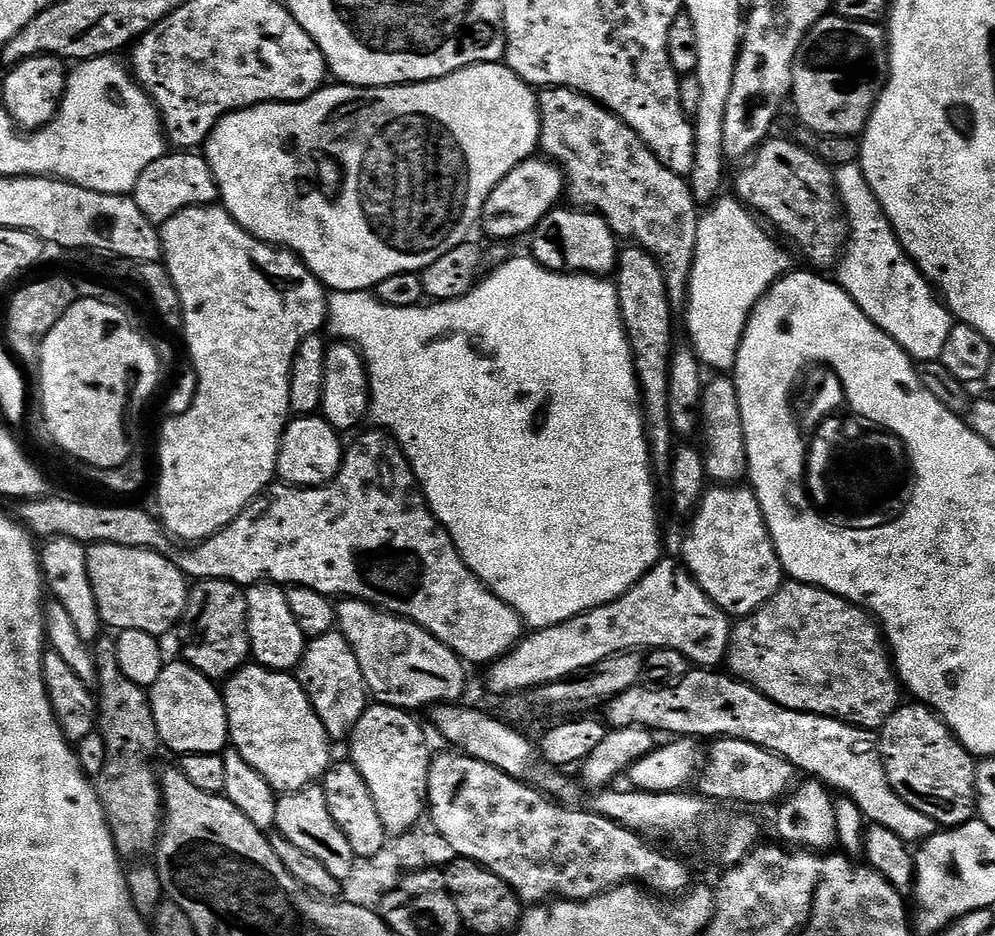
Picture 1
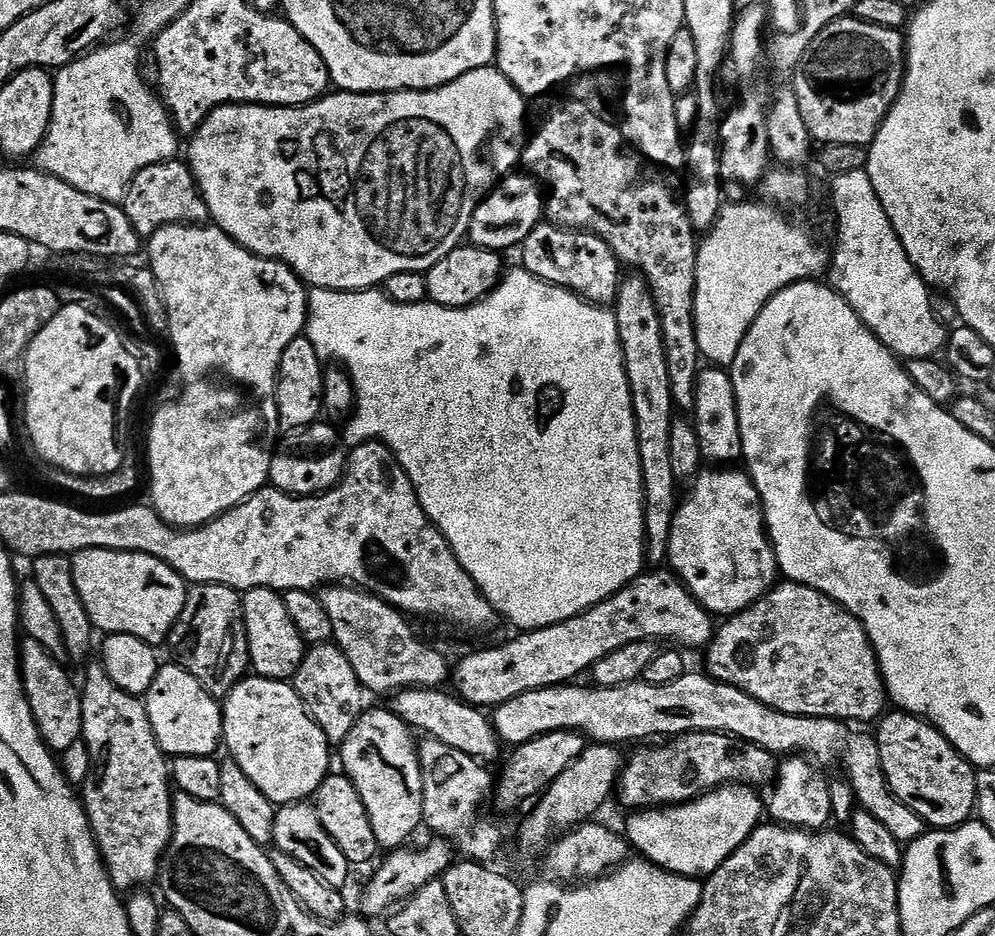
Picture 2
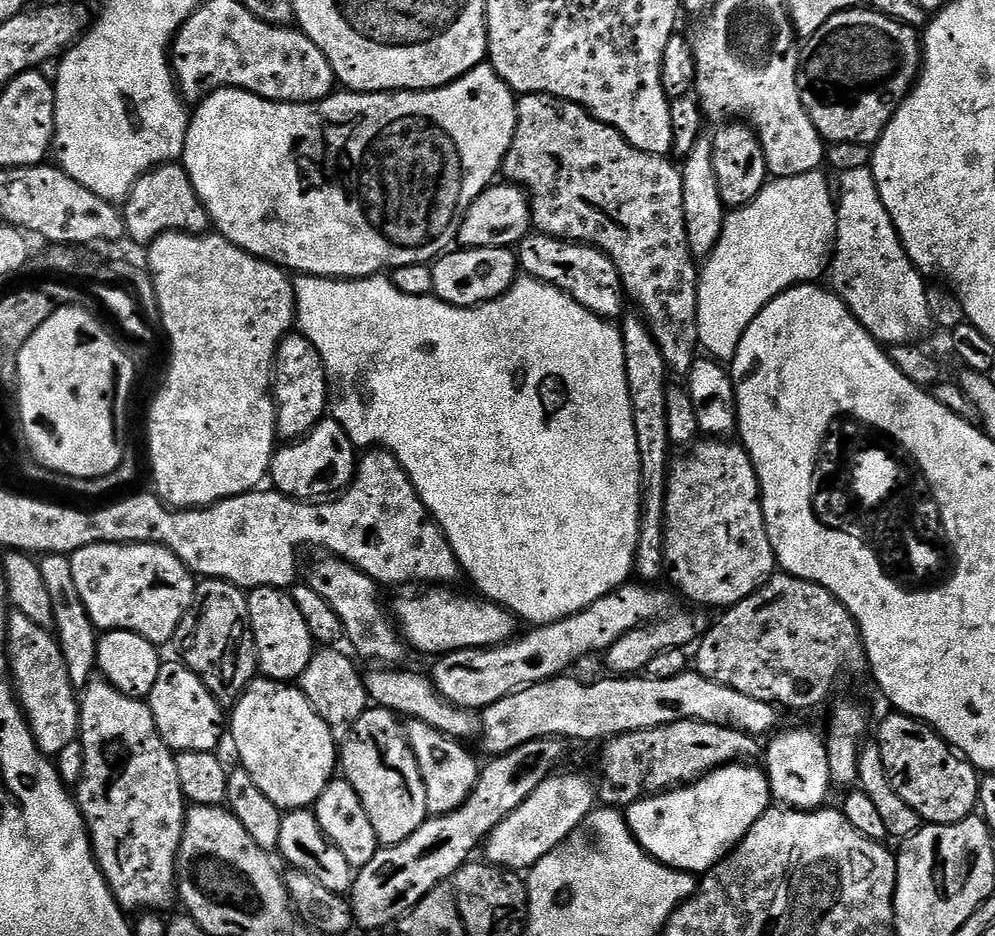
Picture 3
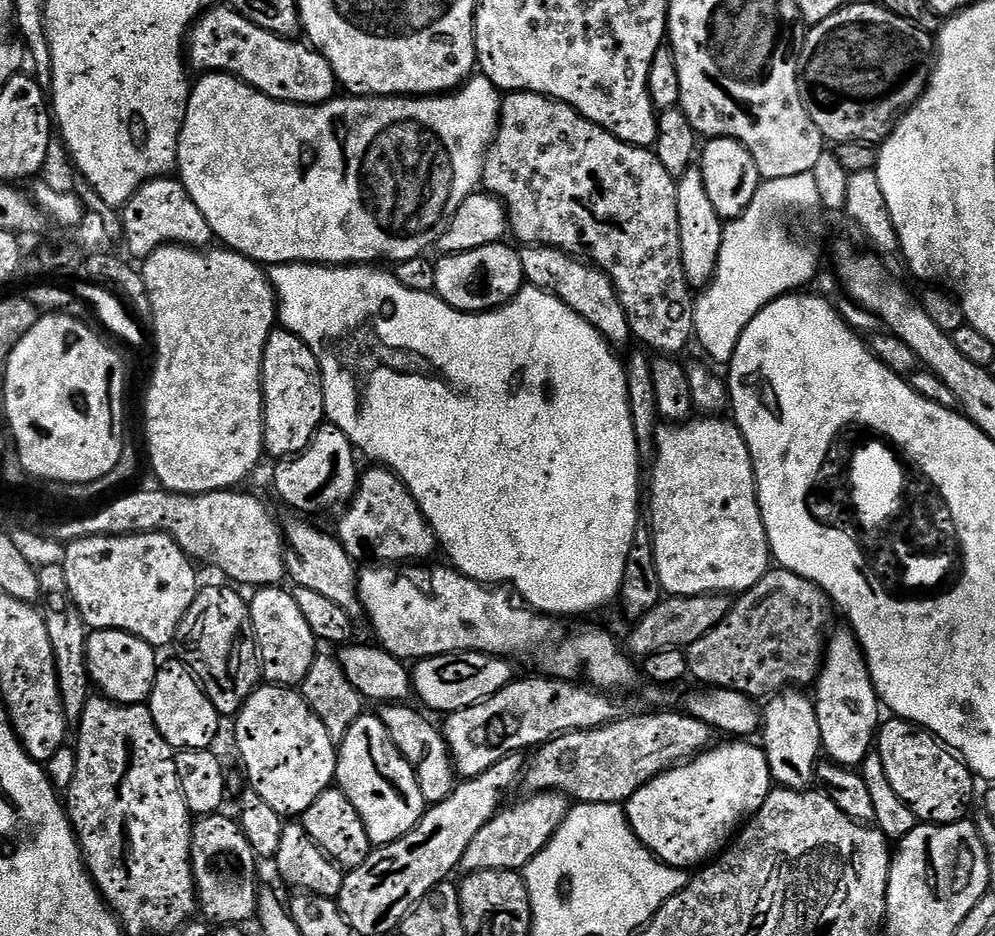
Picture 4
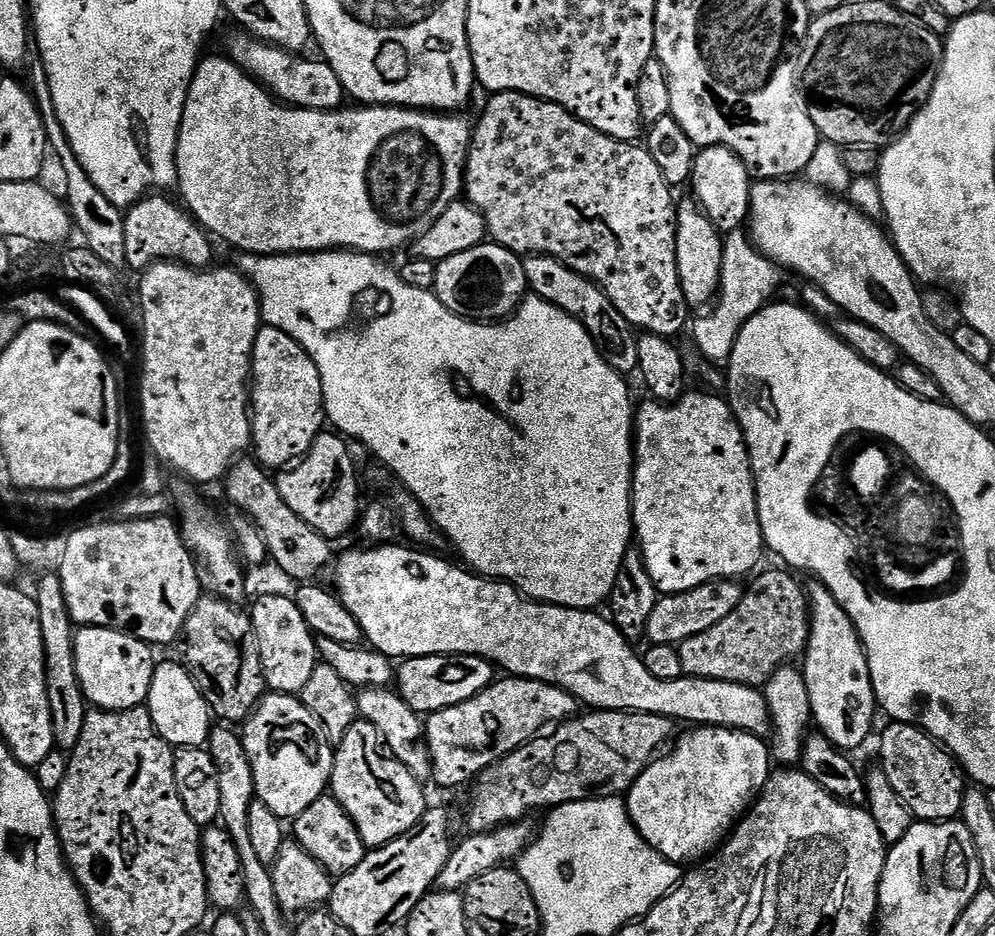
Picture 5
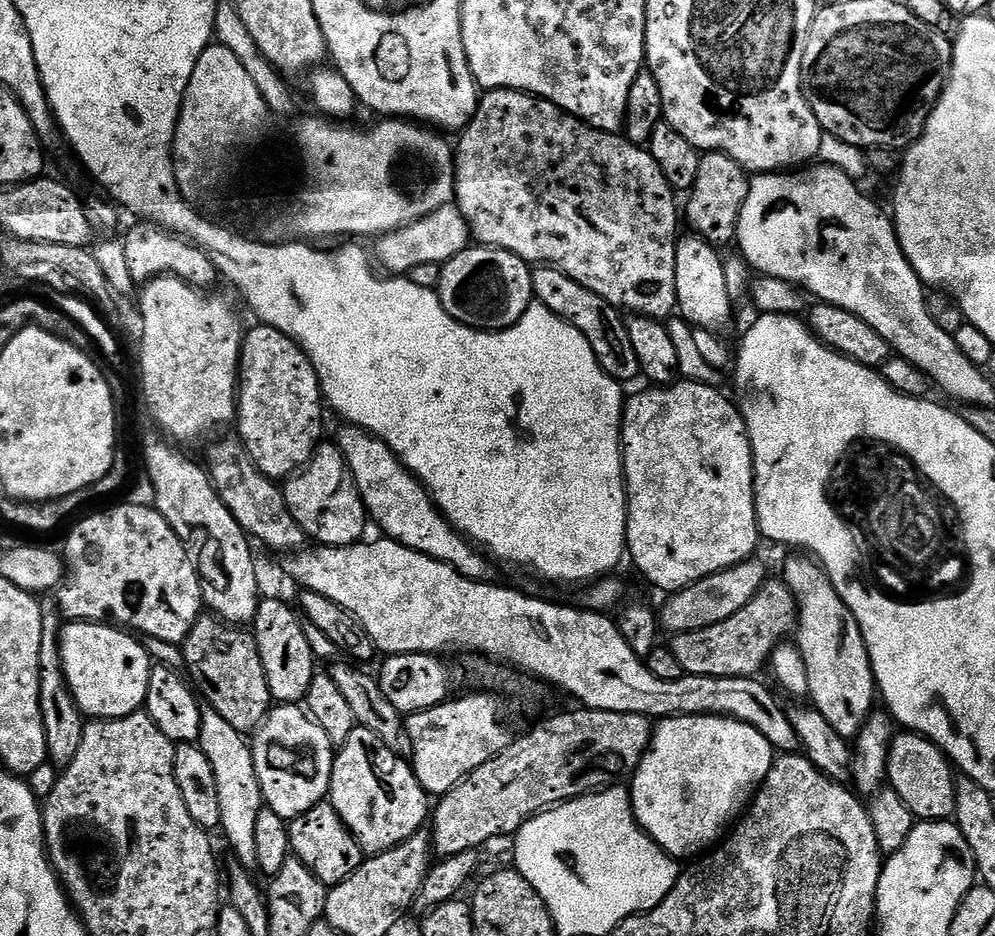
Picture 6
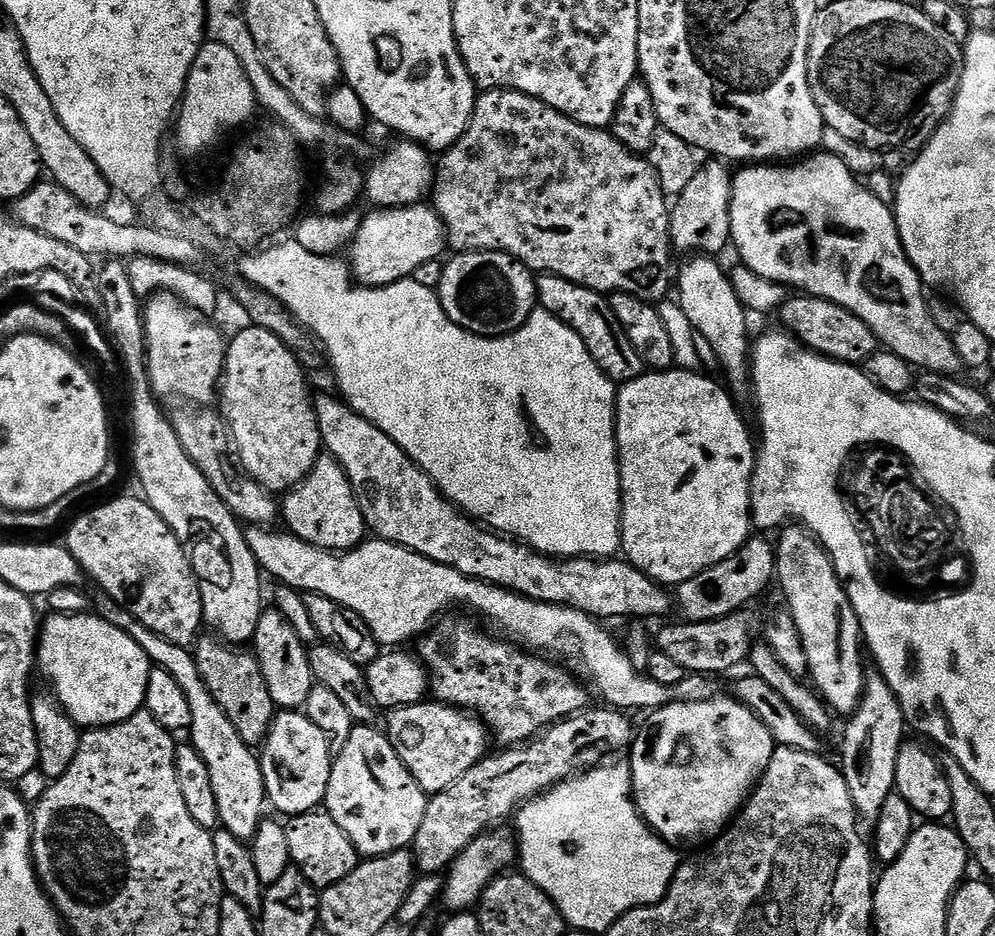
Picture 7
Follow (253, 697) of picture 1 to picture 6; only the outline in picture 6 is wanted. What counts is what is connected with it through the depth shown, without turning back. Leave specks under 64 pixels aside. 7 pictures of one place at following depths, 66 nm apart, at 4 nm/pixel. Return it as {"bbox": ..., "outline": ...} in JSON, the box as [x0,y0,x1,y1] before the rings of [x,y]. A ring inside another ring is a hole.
{"bbox":[250,704,334,821],"outline":[[[280,704],[273,707],[263,724],[256,729],[250,743],[254,770],[264,795],[264,803],[267,808],[274,810],[274,814],[290,821],[298,818],[298,814],[306,814],[306,810],[310,810],[328,796],[328,787],[332,781],[334,745],[330,742],[330,738],[326,738],[326,730],[322,730],[322,726],[313,722],[303,707],[294,704]]]}

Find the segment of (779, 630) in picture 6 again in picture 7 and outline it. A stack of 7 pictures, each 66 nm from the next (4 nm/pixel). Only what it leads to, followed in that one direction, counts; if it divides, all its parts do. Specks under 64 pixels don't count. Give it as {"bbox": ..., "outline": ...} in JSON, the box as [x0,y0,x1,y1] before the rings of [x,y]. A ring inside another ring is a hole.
{"bbox":[654,610,753,674],"outline":[[[741,610],[730,614],[721,620],[698,622],[690,624],[679,622],[655,633],[654,644],[659,651],[664,652],[678,666],[682,666],[688,674],[713,674],[712,672],[728,672],[731,668],[742,665],[748,659],[748,651],[753,646],[752,620],[747,611]]]}

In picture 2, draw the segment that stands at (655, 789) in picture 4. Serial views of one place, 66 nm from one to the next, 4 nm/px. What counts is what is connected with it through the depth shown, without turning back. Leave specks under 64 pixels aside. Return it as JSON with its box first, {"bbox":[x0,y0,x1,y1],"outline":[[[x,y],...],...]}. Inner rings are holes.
{"bbox":[626,784,766,878],"outline":[[[721,784],[712,789],[711,792],[704,793],[703,796],[696,797],[691,802],[681,802],[671,806],[652,806],[647,810],[637,811],[628,820],[628,832],[626,839],[633,849],[636,848],[643,859],[652,864],[657,864],[660,868],[665,868],[667,872],[672,872],[676,876],[695,876],[697,878],[707,878],[712,875],[738,846],[750,838],[750,834],[762,823],[762,817],[766,812],[765,801],[760,801],[760,796],[755,787],[746,784]]]}

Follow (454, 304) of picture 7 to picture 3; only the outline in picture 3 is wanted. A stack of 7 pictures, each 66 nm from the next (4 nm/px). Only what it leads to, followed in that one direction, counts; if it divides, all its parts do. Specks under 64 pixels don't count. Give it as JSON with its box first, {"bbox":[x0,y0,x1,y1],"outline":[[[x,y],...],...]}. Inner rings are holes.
{"bbox":[431,248,518,308],"outline":[[[465,248],[449,250],[431,265],[434,295],[455,308],[477,308],[505,296],[518,279],[518,256],[512,248]]]}

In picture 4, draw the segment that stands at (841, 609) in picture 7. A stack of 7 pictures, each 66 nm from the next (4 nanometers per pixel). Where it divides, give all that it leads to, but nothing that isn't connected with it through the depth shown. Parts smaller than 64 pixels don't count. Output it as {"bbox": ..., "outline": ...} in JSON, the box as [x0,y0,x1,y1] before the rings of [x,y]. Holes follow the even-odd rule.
{"bbox":[814,628,882,769],"outline":[[[840,628],[827,637],[824,658],[814,681],[814,703],[822,730],[822,752],[831,763],[859,769],[873,751],[882,723],[882,701],[872,685],[872,675],[864,650],[855,632]]]}

